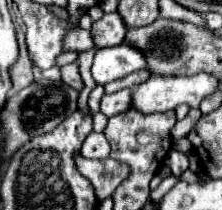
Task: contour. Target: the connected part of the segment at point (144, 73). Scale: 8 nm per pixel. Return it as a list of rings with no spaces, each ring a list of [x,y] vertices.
[[[143,69],[135,73],[131,73],[131,75],[128,75],[123,79],[115,80],[105,85],[105,94],[111,94],[125,88],[129,88],[131,89],[131,91],[134,91],[136,90],[138,85],[145,82],[151,76],[152,74],[146,69]]]

